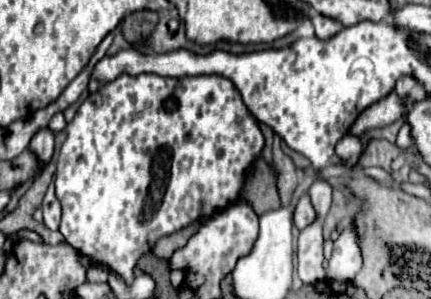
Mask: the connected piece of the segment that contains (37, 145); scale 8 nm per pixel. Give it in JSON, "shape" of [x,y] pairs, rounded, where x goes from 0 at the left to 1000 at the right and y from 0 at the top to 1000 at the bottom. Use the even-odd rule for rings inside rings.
{"shape":[[[114,425],[104,431],[90,431],[77,465],[72,465],[72,485],[67,498],[100,538],[114,538],[118,518],[123,518],[123,438]]]}

